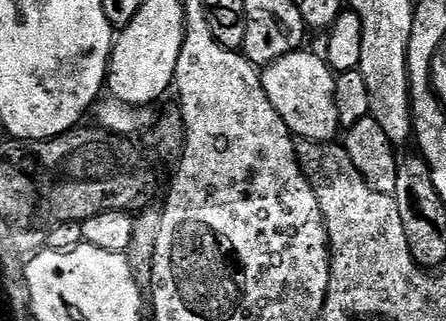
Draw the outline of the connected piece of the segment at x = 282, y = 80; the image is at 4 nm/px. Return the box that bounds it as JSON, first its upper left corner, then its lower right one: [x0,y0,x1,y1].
[260,49,339,142]

